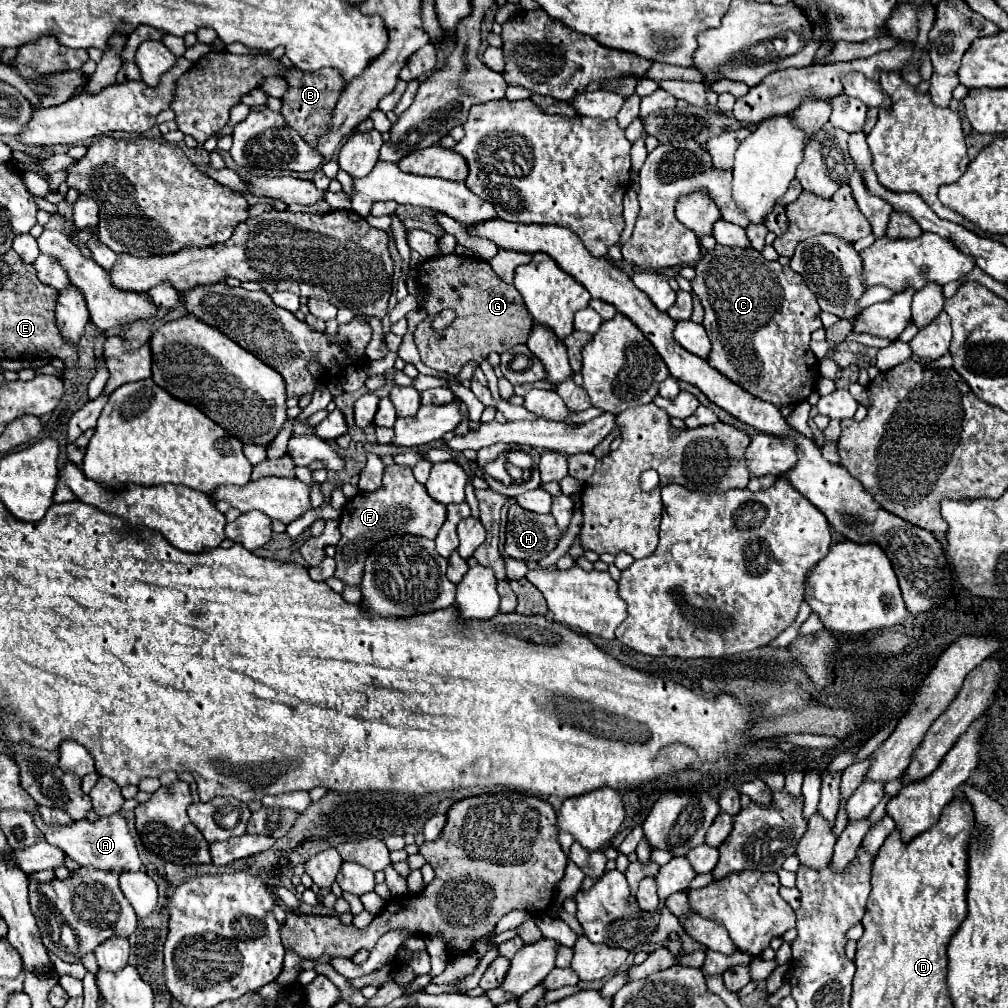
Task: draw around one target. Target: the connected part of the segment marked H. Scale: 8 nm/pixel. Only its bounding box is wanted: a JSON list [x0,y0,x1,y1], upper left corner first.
[506,504,560,560]

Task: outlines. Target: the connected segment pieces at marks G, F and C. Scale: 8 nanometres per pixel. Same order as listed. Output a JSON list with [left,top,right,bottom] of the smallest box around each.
[[414,254,532,376],[336,466,446,584],[692,246,822,408]]

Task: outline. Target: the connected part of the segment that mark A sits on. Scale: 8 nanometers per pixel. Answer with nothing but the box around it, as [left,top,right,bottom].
[36,812,142,874]

